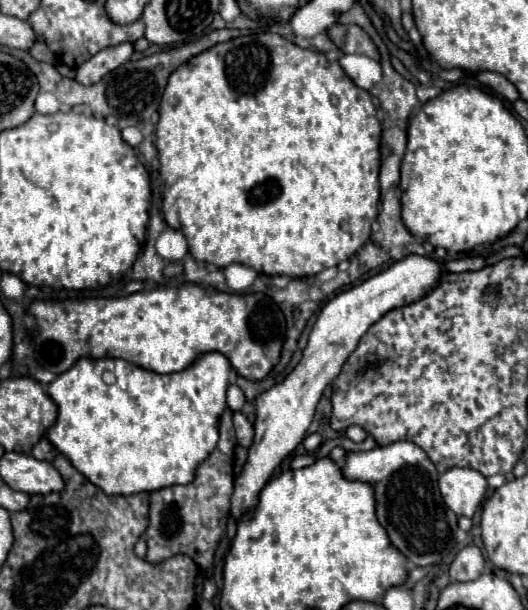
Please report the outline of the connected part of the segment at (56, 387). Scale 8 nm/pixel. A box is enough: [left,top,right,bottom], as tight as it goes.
[48,351,230,495]

